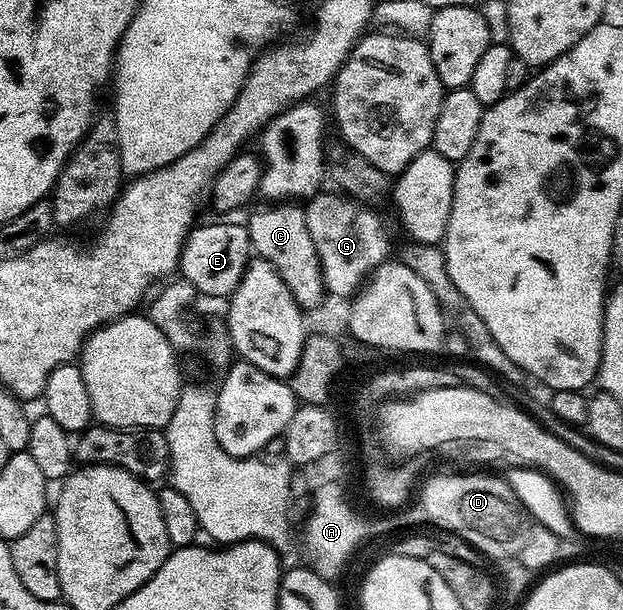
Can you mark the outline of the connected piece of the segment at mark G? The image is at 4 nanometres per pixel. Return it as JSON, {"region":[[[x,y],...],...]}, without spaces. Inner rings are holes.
{"region":[[[320,193],[306,204],[307,224],[309,225],[309,237],[313,237],[313,245],[317,249],[317,257],[321,261],[321,273],[323,274],[323,286],[328,292],[335,295],[347,295],[351,297],[358,292],[361,284],[370,276],[376,267],[388,262],[391,251],[391,239],[379,220],[379,215],[370,206],[364,205],[358,199],[352,199],[342,193],[327,195]]]}

